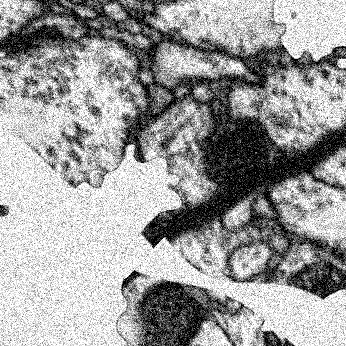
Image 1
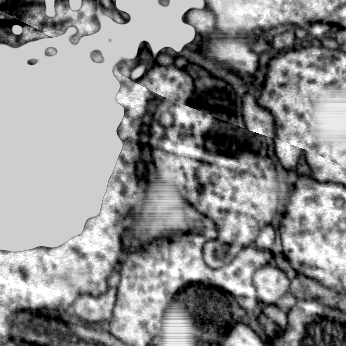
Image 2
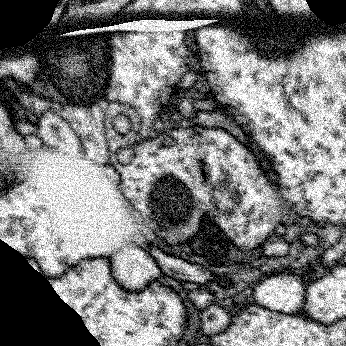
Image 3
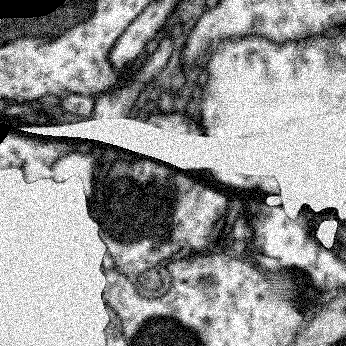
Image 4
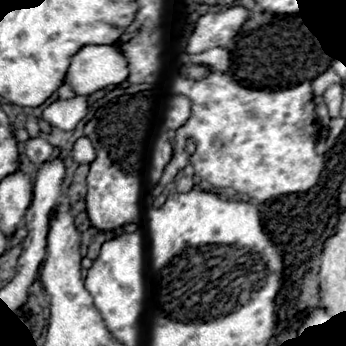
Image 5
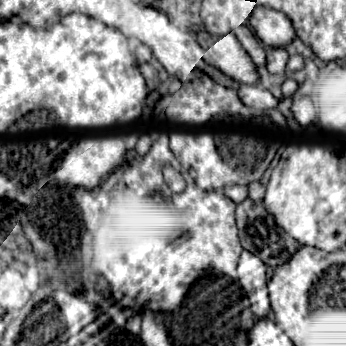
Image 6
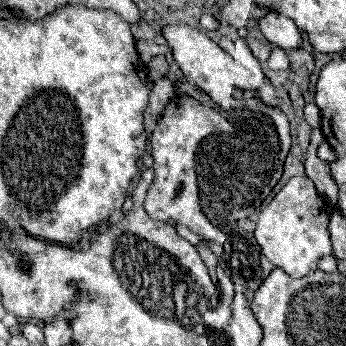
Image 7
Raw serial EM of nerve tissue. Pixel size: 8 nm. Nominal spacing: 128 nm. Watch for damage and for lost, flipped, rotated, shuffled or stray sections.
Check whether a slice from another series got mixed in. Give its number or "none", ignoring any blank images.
none

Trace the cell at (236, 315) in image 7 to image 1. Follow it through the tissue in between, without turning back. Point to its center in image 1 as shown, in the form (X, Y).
(246, 262)

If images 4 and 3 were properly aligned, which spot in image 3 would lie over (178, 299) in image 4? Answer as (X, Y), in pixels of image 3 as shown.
(118, 92)

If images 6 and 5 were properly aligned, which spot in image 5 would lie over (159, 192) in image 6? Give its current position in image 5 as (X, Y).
(207, 151)

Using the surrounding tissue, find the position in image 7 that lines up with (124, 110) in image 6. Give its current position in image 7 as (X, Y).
(131, 103)

